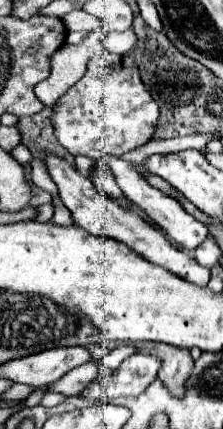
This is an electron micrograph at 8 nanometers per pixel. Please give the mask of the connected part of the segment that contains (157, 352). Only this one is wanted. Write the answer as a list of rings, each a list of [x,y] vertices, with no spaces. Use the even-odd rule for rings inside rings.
[[[142,341],[136,347],[138,347],[140,353],[154,355],[162,361],[160,379],[170,389],[170,393],[180,397],[184,393],[184,381],[190,377],[192,365],[194,365],[194,359],[192,359],[190,351],[188,349],[178,349],[178,347],[172,347],[172,345],[154,343],[154,341]]]

